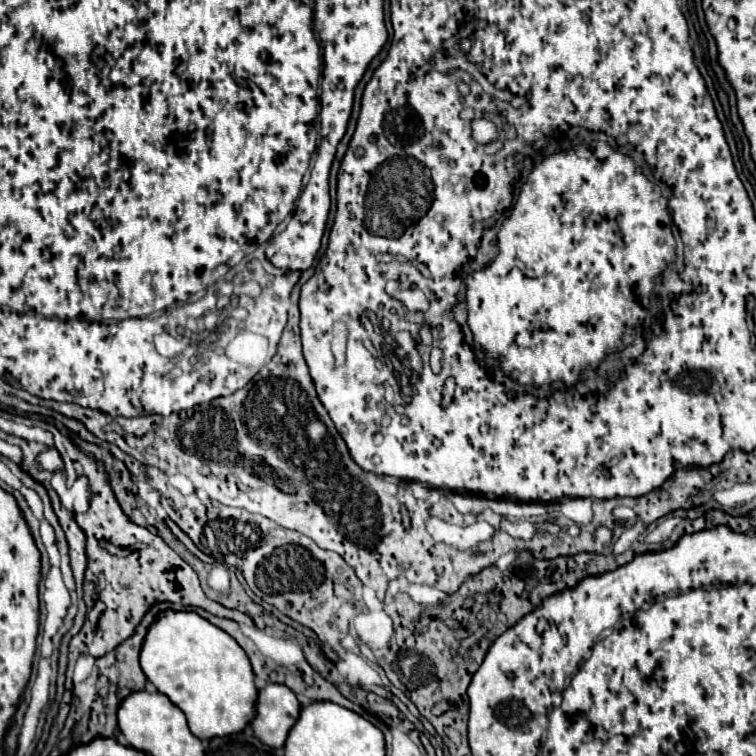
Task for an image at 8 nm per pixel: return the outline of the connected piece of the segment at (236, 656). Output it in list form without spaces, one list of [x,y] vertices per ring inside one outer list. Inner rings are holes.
[[[163,611],[159,619],[151,625],[145,645],[141,649],[141,667],[147,679],[157,687],[159,693],[167,695],[171,703],[175,703],[185,715],[189,729],[199,739],[225,737],[233,733],[241,733],[257,715],[257,687],[255,673],[245,651],[239,643],[229,637],[223,629],[211,625],[203,617],[193,611]]]

